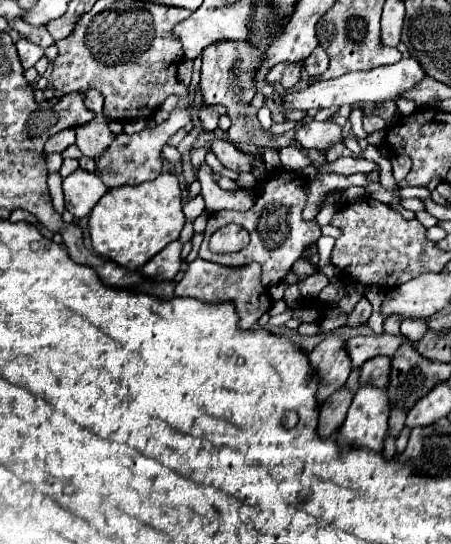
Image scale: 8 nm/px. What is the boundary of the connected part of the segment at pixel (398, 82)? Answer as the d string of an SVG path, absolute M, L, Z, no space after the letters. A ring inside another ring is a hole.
M402 57L398 63L394 65L386 65L386 67L376 67L370 71L354 71L354 73L346 73L342 77L330 79L330 81L318 81L312 83L308 89L304 91L290 91L282 97L282 105L286 111L310 111L310 109L326 109L332 105L352 105L352 103L384 103L390 99L396 99L400 93L408 91L410 87L418 85L424 79L424 69L422 65L418 65L416 59L412 57Z

